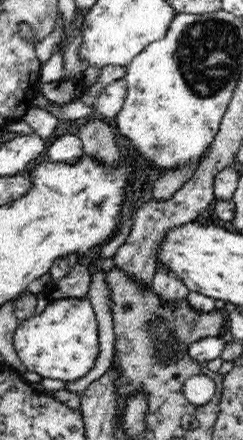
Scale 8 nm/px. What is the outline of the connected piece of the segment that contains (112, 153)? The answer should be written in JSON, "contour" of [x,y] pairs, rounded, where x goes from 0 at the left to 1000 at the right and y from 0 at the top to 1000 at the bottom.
{"contour":[[[362,270],[325,291],[321,311],[333,314],[342,341],[366,355],[477,377],[494,364],[490,300],[461,275],[440,270]]]}

